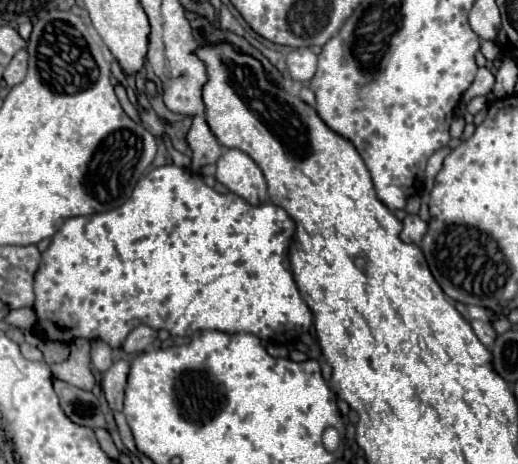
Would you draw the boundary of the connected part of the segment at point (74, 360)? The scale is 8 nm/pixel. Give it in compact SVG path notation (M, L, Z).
M74 341L70 349L70 357L64 363L52 365L54 377L60 377L80 389L92 389L94 377L90 373L90 341Z

